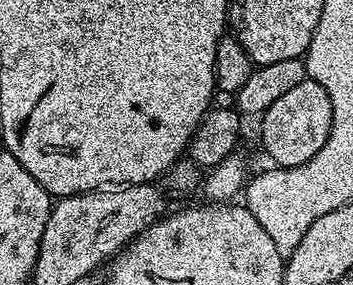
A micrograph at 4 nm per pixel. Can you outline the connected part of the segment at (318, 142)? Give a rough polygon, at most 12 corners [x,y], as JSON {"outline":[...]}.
{"outline":[[306,79],[262,113],[262,148],[280,168],[328,142],[332,102]]}

